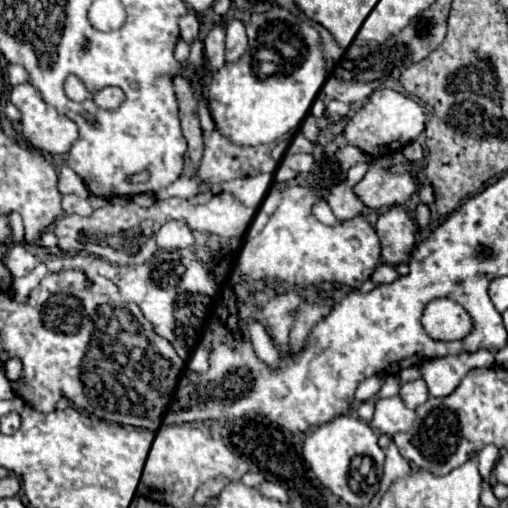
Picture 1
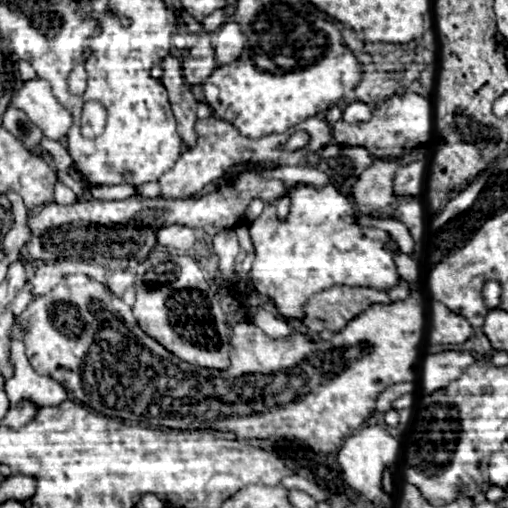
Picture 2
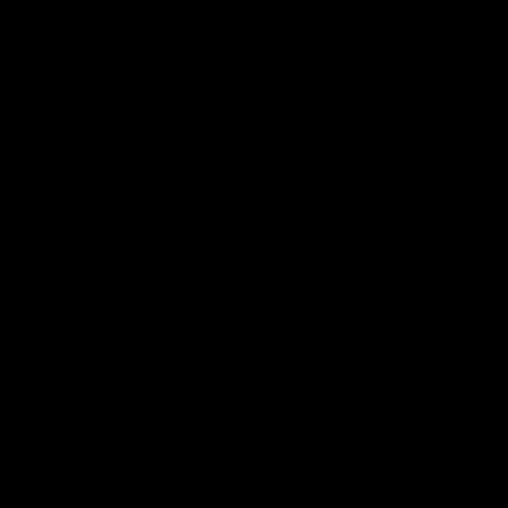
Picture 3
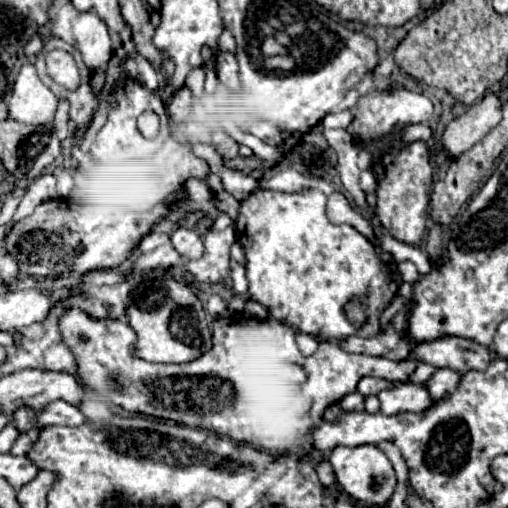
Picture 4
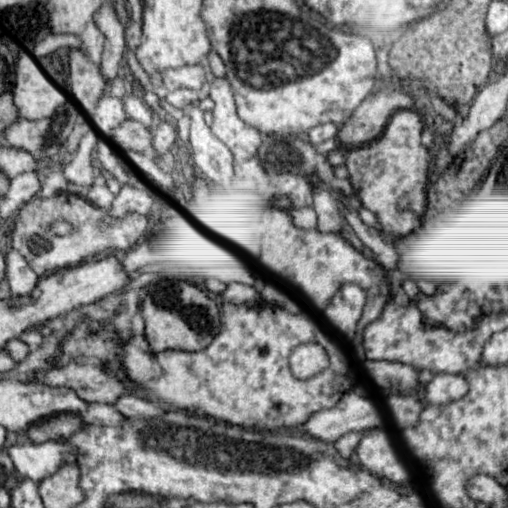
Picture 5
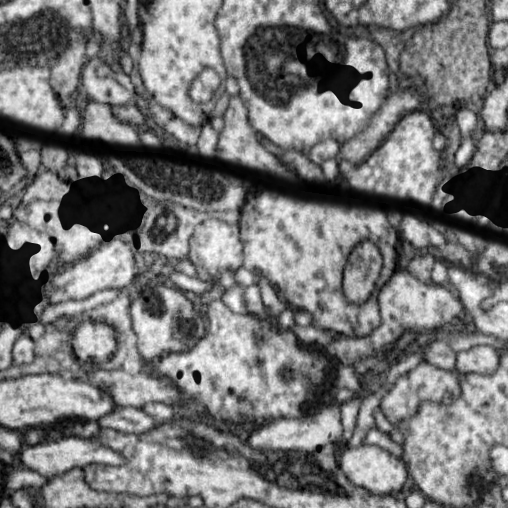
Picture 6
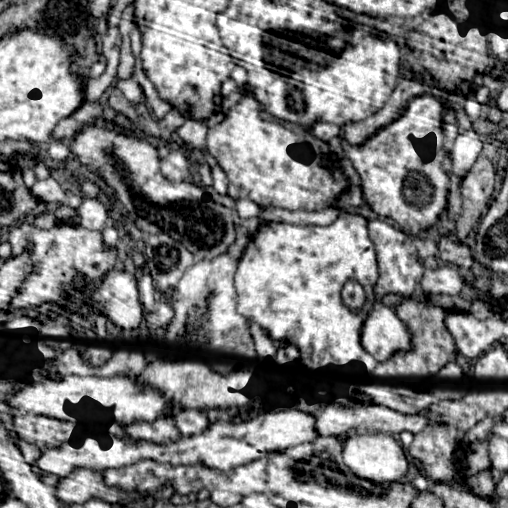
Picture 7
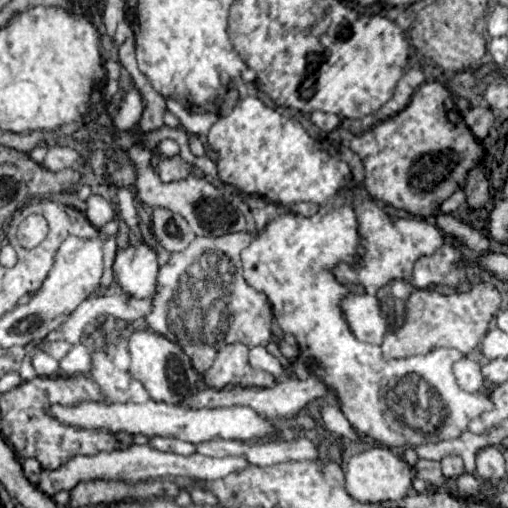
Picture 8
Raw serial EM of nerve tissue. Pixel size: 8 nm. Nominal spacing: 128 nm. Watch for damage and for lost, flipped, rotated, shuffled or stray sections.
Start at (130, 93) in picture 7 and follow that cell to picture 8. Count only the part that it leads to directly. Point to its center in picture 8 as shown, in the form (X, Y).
(130, 114)

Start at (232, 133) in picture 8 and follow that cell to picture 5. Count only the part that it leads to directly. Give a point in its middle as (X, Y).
(241, 139)

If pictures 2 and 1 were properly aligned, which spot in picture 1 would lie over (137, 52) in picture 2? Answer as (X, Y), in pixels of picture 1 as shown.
(139, 56)

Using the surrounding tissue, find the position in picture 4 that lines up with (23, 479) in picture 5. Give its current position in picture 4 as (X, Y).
(15, 486)

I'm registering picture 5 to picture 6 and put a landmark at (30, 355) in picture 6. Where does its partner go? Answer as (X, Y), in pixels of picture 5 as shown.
(36, 359)

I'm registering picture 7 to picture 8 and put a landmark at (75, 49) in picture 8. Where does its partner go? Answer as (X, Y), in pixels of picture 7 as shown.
(74, 55)

